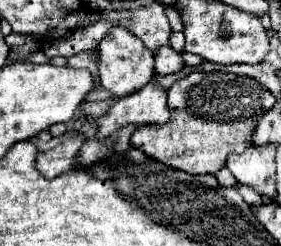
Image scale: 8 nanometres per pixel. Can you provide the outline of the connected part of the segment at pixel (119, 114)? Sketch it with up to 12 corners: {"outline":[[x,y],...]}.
{"outline":[[156,82],[92,118],[96,138],[120,128],[166,124],[166,90]]}

